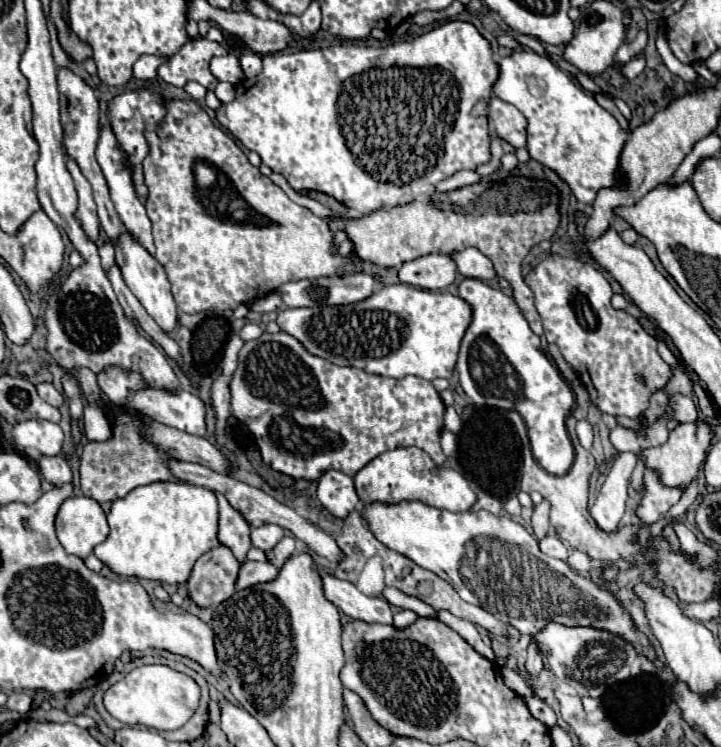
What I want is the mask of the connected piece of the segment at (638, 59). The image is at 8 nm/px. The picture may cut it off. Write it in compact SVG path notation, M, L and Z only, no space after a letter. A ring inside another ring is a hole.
M636 55L632 61L628 61L624 67L622 67L622 73L628 77L628 79L634 79L636 75L640 75L644 69L644 55Z

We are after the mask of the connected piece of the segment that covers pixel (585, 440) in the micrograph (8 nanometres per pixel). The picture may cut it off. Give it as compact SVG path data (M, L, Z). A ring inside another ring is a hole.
M578 421L576 423L576 435L578 435L578 441L584 449L592 447L592 425L588 421Z

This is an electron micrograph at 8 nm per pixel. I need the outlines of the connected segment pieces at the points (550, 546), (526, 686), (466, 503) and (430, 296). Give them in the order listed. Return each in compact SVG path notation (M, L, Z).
M548 535L540 541L540 549L542 553L556 557L556 559L568 559L568 547L556 537L556 535Z
M504 667L504 669L502 669L502 677L504 677L504 683L506 683L514 693L518 693L520 697L532 697L532 695L534 695L534 687L530 685L530 681L528 681L524 675L512 671L510 667Z
M398 447L398 449L378 455L356 473L354 485L356 485L358 497L366 505L370 503L392 505L400 501L422 501L432 507L448 509L454 513L464 513L464 511L470 511L472 505L476 503L476 493L458 471L444 465L438 467L428 457L428 453L416 447Z
M382 285L368 299L352 305L334 305L334 307L306 307L306 309L284 309L278 313L276 323L282 331L296 337L308 353L324 357L334 365L358 367L372 375L402 379L406 375L416 375L428 381L436 377L452 377L460 341L464 331L472 321L472 309L466 301L456 295L426 291L408 285Z

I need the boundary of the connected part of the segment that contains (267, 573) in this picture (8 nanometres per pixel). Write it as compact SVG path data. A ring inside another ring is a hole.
M246 561L240 567L240 575L238 575L236 587L238 589L246 589L246 587L252 587L252 585L258 585L258 583L272 581L272 579L276 579L276 575L278 575L278 569L272 563Z

